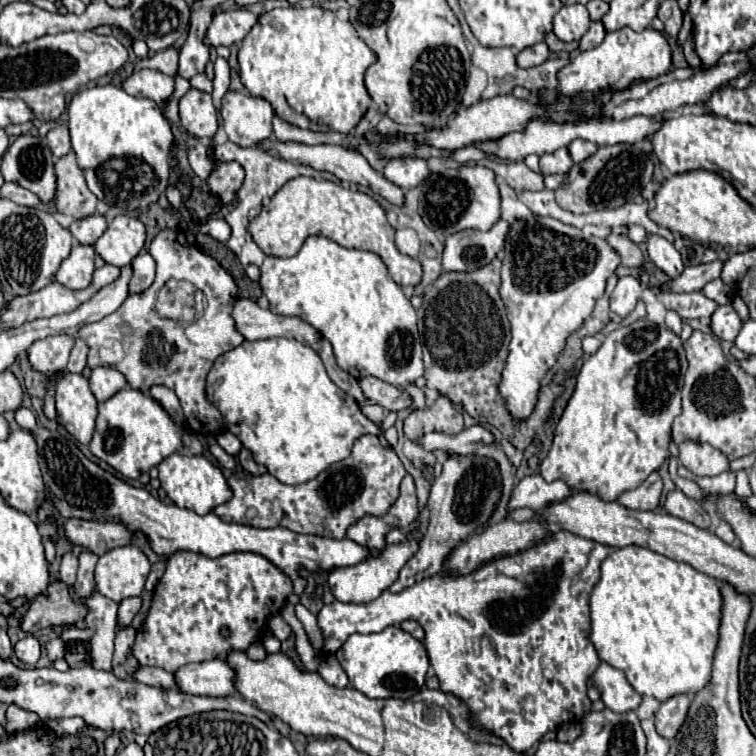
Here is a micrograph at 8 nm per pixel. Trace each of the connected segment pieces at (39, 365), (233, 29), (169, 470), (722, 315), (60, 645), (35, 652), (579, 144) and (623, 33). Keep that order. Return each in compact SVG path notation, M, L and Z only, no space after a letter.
M54 334L42 340L36 340L28 348L28 362L34 370L42 374L52 374L56 370L64 370L68 362L68 354L74 348L76 338L68 334Z
M234 8L228 12L220 12L212 18L212 24L206 32L208 46L232 46L238 44L250 28L258 22L258 14L248 8Z
M174 452L158 464L158 480L168 498L178 508L188 508L194 510L196 514L208 514L218 504L224 504L232 496L226 478L222 476L222 470L214 466L214 462L206 456L184 456L180 452Z
M726 304L726 306L718 306L718 310L712 314L710 328L712 328L716 338L732 342L742 328L742 320L738 318L732 304Z
M61 638L52 639L47 643L46 649L49 659L54 662L55 660L64 657L65 643Z
M28 634L26 638L22 638L22 640L16 642L14 652L16 652L16 656L18 656L22 662L34 666L34 664L38 662L38 658L40 658L40 644L38 644L38 640L36 640L32 634Z
M580 138L574 140L574 142L568 146L568 152L570 152L570 156L572 156L574 162L586 160L586 156L592 156L596 150L598 150L596 144L590 144L588 140L580 140Z
M620 28L616 32L608 32L598 48L578 52L578 56L558 72L558 94L580 94L578 102L608 102L614 90L624 90L634 80L650 80L666 74L670 66L672 52L664 34L652 28L646 28L642 32L634 32L632 28Z

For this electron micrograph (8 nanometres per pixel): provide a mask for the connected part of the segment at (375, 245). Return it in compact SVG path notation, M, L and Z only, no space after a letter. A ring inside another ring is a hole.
M306 176L288 180L262 206L260 214L250 220L248 232L266 256L294 256L306 236L316 234L326 236L344 248L358 248L378 254L384 260L392 280L400 286L416 286L422 278L422 266L418 264L418 260L398 252L394 244L394 228L388 224L380 204L358 190L342 188L340 184L330 180L314 180Z

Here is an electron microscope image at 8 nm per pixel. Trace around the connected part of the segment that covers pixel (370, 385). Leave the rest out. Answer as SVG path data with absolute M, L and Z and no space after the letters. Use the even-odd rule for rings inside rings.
M366 376L366 378L360 378L360 386L362 386L362 392L376 400L386 412L398 412L398 410L404 410L410 406L410 400L408 400L408 394L392 384L386 384L374 376Z

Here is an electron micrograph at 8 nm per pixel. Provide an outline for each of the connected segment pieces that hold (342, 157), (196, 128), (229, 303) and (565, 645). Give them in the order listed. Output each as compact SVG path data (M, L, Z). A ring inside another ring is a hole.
M266 138L266 140L262 140L258 146L260 146L262 150L270 150L270 148L276 150L282 160L298 160L298 162L302 162L304 166L312 166L312 168L316 168L316 170L330 172L330 174L334 174L336 178L346 180L346 182L350 182L350 184L368 186L368 188L372 188L374 192L378 192L380 196L384 196L388 202L392 202L392 204L396 204L396 206L400 206L400 204L404 202L404 192L402 192L402 188L398 188L396 184L388 182L382 174L378 174L378 172L366 162L366 158L364 158L360 152L356 152L356 150L348 150L348 148L332 146L332 144L314 144L314 146L310 146L310 144L300 144L300 142L280 142L280 140L276 140L276 138Z
M190 88L178 104L180 124L196 138L212 138L218 130L216 108L208 92Z
M180 228L162 230L152 240L150 254L156 260L154 284L140 294L128 294L128 298L116 312L104 316L98 322L84 324L76 332L76 338L84 340L90 348L90 368L114 366L124 374L130 388L140 390L144 394L148 394L150 386L166 386L174 390L186 416L188 430L196 434L216 436L218 432L222 432L222 416L206 398L206 376L220 354L244 342L244 336L238 332L232 318L238 288L232 276L212 256L200 252L196 246L190 246L186 242L186 236ZM170 278L194 282L194 286L198 286L204 292L208 300L206 322L176 324L158 316L158 312L154 310L156 292Z
M558 530L558 532L550 532L550 536L546 540L542 540L540 544L534 544L532 548L526 548L514 556L502 556L502 558L494 558L486 564L482 564L478 570L466 574L466 576L452 576L448 572L438 572L410 588L404 588L402 592L396 592L392 594L390 590L382 592L376 600L368 602L368 604L344 604L344 602L330 602L330 604L324 604L322 610L318 612L318 626L322 630L322 636L324 636L324 652L332 654L336 652L346 640L350 634L372 634L372 632L382 632L382 628L386 626L398 626L402 624L404 620L416 620L424 632L426 632L426 650L428 650L428 658L430 658L430 664L434 668L434 672L442 672L442 676L446 676L446 688L442 688L444 692L450 692L462 700L466 700L466 704L470 706L470 712L472 712L472 724L474 726L480 726L480 728L486 728L498 736L502 736L506 740L506 744L510 748L514 748L516 752L528 752L536 742L540 742L540 738L550 732L550 730L556 730L560 724L564 724L566 720L580 720L586 712L592 710L592 702L590 698L586 696L586 688L588 688L588 678L594 674L594 670L598 668L600 664L600 656L594 648L594 644L590 642L590 606L588 606L588 600L590 600L590 592L594 588L594 584L600 580L600 564L602 560L608 556L608 546L600 544L600 542L594 542L594 540L586 540L582 536L576 536L568 530Z

